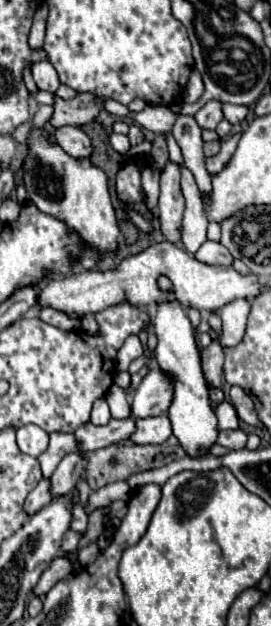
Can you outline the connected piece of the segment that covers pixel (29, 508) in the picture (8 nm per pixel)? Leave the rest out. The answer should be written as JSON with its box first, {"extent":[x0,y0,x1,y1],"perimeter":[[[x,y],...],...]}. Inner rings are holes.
{"extent":[24,480,52,516],"perimeter":[[[40,480],[38,486],[28,494],[26,502],[24,502],[24,510],[28,516],[34,516],[38,510],[42,510],[44,506],[48,506],[48,502],[52,502],[50,496],[50,480]]]}

